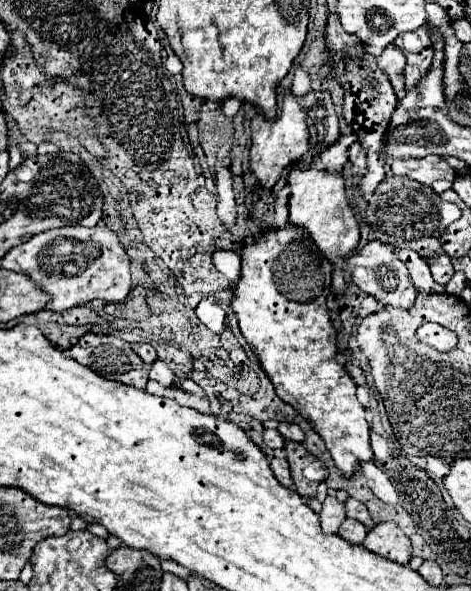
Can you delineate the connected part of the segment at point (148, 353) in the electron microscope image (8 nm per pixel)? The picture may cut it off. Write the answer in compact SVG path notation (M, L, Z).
M139 343L135 345L135 353L145 361L145 363L153 363L157 359L157 353L155 349L149 345L149 343Z

